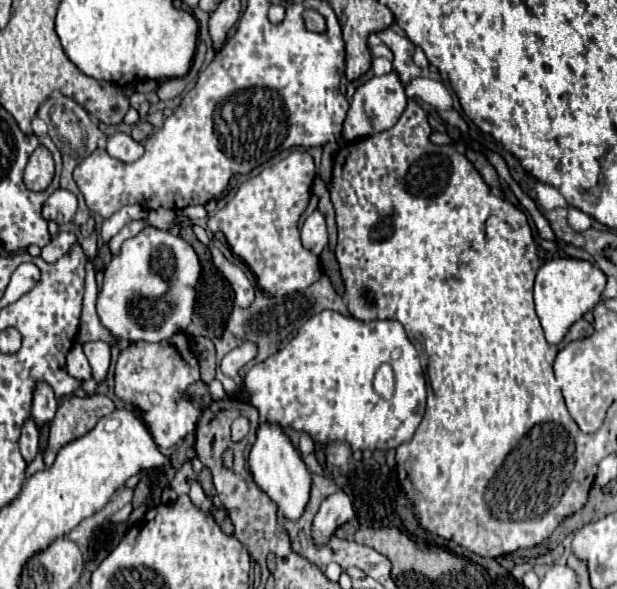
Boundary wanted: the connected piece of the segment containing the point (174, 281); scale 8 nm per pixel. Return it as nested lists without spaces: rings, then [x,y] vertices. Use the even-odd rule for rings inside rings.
[[[147,226],[143,232],[123,242],[119,254],[113,254],[107,264],[97,314],[103,326],[123,340],[167,340],[173,334],[185,332],[191,324],[199,274],[199,258],[181,236]]]

